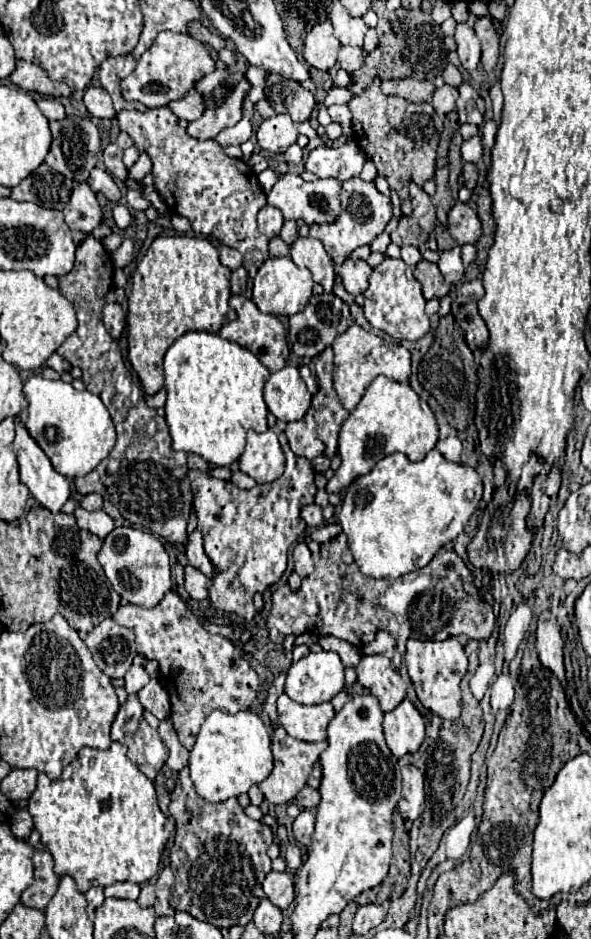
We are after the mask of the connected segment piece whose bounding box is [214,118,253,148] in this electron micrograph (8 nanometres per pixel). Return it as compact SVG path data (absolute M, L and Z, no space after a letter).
M242 118L236 126L230 126L230 128L224 128L214 140L222 146L222 148L226 148L226 146L240 146L242 142L246 142L246 140L250 140L250 136L253 134L252 124L250 124L250 120L248 118Z

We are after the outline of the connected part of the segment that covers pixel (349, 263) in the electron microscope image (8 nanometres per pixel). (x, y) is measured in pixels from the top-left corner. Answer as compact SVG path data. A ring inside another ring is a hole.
M344 260L344 264L338 268L338 276L344 282L344 288L356 296L362 294L368 288L368 276L372 274L372 268L364 260Z

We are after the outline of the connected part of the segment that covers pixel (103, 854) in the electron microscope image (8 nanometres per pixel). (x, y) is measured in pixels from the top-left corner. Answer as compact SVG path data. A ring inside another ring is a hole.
M112 742L108 750L82 748L58 780L50 780L44 772L40 772L38 786L30 796L28 812L34 820L34 828L40 832L42 844L54 856L54 872L58 876L70 874L80 892L86 892L90 886L104 888L118 880L136 884L148 882L158 872L160 856L170 838L170 826L156 802L154 782L128 760L126 748L120 742Z

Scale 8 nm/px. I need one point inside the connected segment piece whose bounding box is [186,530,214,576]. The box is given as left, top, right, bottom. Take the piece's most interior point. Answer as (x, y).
(195, 553)

